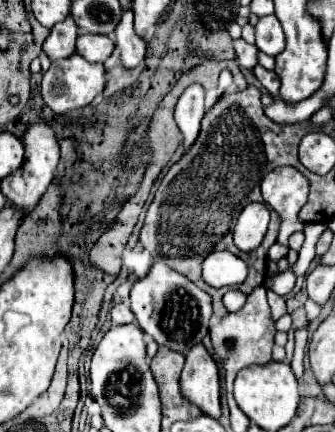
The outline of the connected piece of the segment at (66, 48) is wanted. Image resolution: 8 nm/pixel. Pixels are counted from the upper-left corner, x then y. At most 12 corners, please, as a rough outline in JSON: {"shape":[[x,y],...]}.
{"shape":[[71,17],[57,23],[43,43],[51,61],[75,53],[77,27]]}

